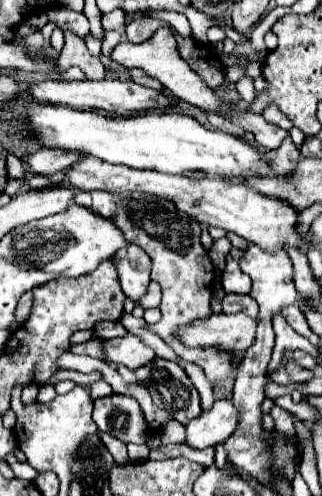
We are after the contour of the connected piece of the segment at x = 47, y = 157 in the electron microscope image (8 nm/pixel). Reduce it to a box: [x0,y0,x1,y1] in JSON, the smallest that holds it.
[28,149,86,177]

